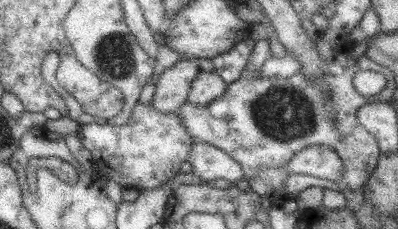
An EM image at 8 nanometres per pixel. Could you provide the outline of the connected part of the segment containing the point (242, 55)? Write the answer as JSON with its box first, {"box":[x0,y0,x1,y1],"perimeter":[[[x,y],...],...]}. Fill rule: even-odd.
{"box":[210,35,255,85],"perimeter":[[[253,35],[243,38],[231,50],[218,54],[210,59],[214,72],[226,85],[238,80],[244,70],[246,70],[245,65],[247,65],[254,44],[255,38]]]}

